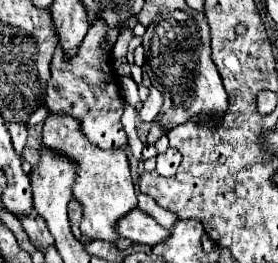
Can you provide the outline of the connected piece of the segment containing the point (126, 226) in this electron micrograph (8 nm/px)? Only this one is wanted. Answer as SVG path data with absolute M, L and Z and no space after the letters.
M140 209L130 211L126 217L118 221L118 233L120 237L132 239L134 243L146 243L146 245L158 245L170 237L170 229L162 229L152 217L146 217Z

